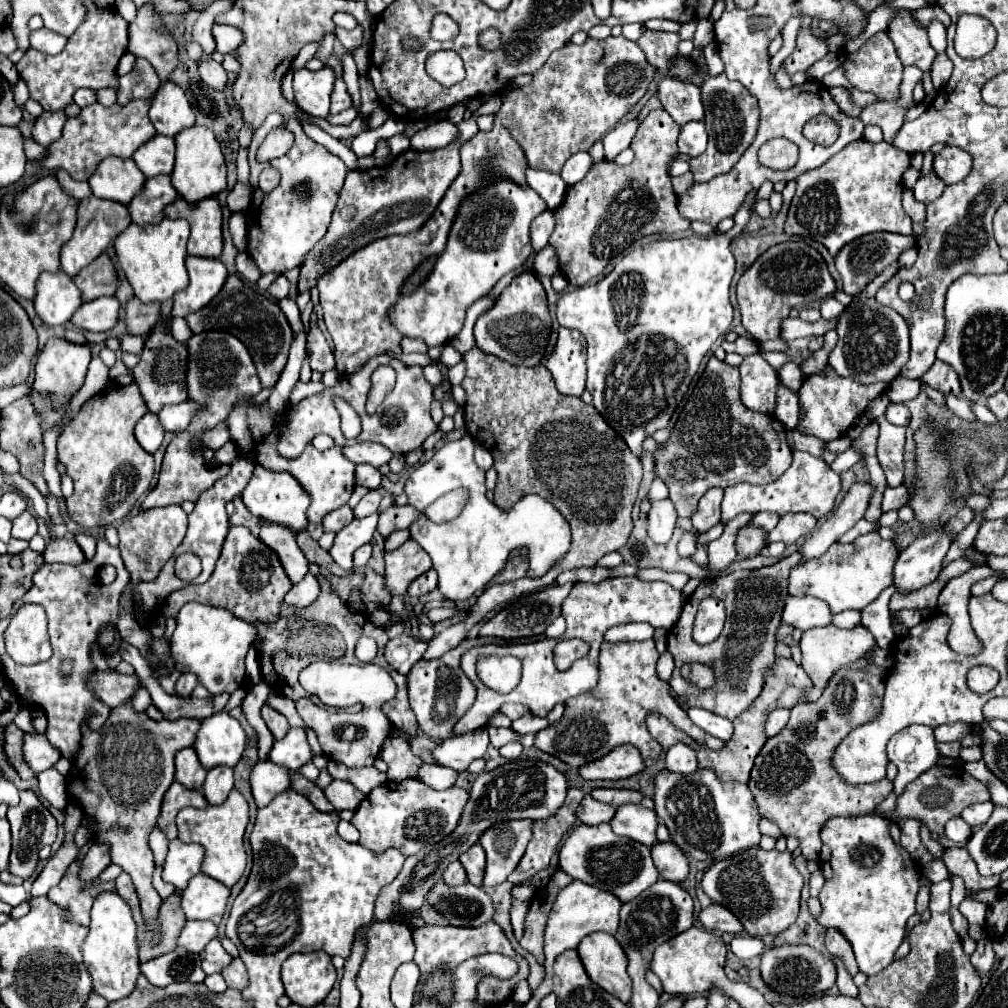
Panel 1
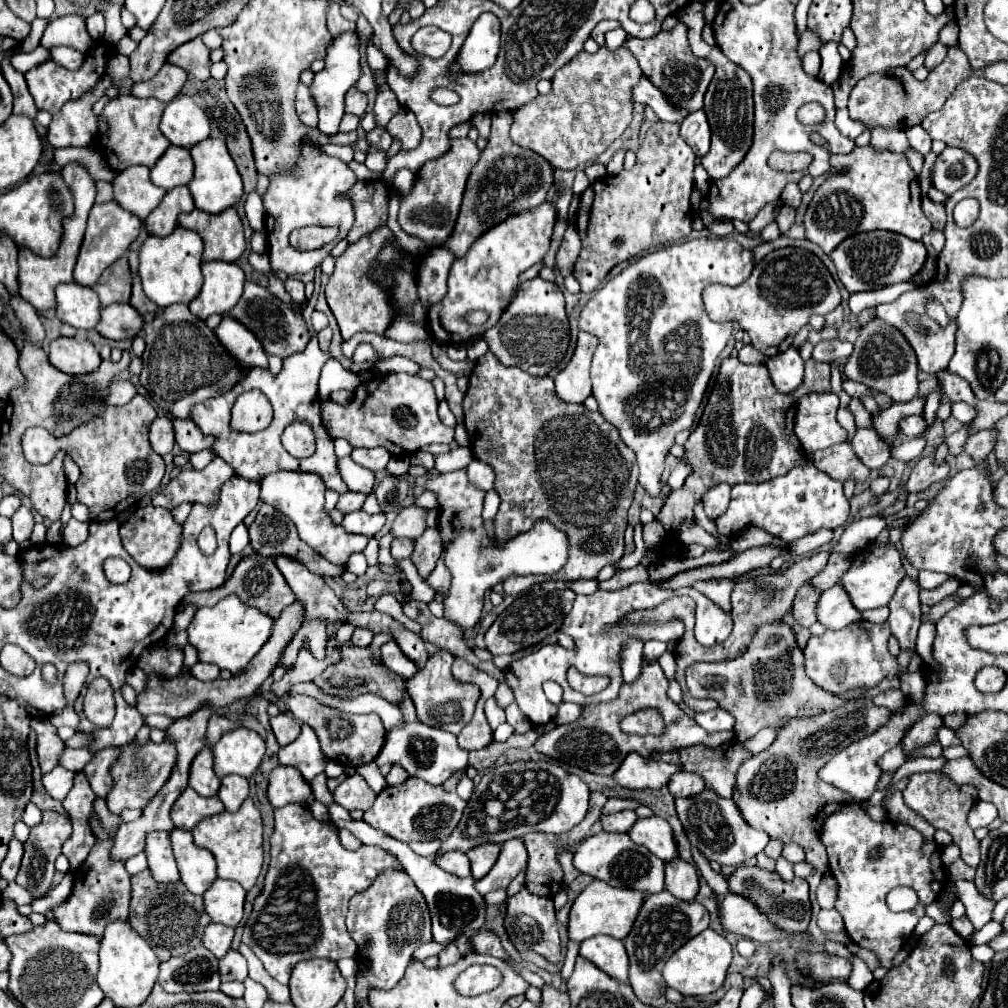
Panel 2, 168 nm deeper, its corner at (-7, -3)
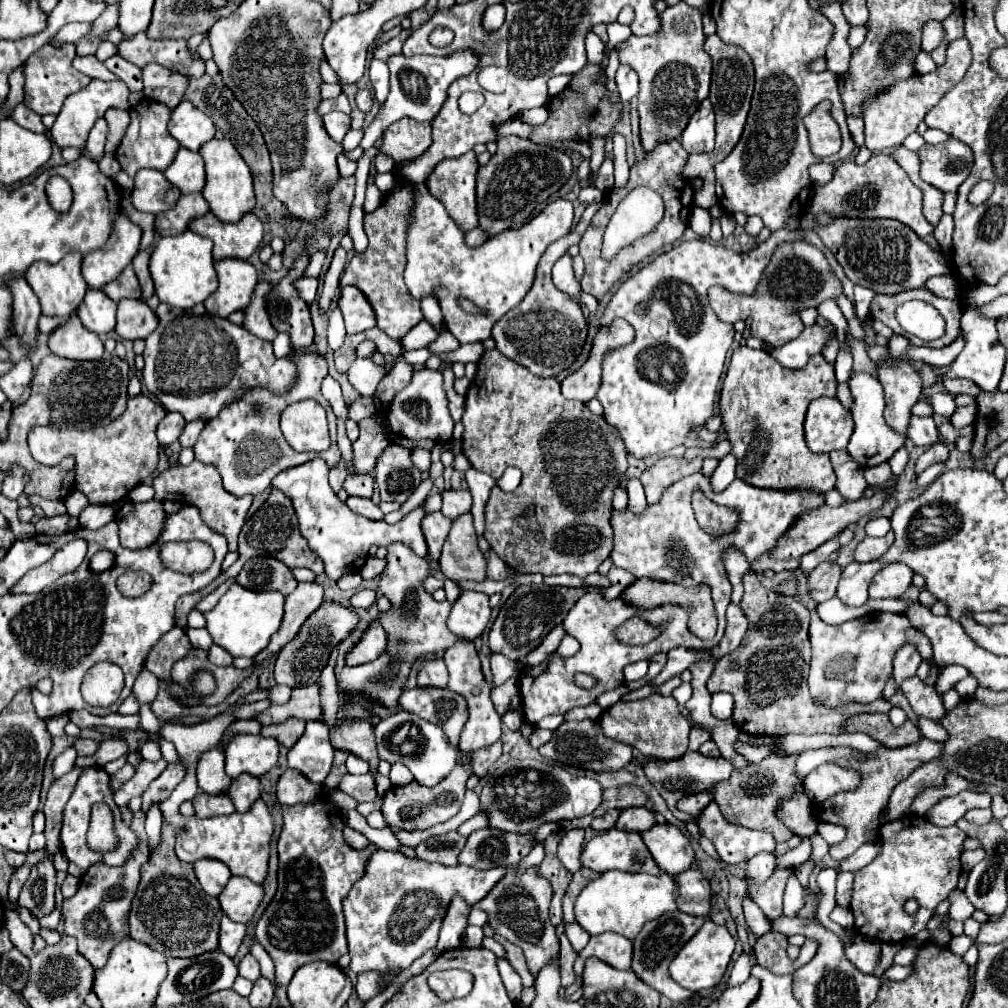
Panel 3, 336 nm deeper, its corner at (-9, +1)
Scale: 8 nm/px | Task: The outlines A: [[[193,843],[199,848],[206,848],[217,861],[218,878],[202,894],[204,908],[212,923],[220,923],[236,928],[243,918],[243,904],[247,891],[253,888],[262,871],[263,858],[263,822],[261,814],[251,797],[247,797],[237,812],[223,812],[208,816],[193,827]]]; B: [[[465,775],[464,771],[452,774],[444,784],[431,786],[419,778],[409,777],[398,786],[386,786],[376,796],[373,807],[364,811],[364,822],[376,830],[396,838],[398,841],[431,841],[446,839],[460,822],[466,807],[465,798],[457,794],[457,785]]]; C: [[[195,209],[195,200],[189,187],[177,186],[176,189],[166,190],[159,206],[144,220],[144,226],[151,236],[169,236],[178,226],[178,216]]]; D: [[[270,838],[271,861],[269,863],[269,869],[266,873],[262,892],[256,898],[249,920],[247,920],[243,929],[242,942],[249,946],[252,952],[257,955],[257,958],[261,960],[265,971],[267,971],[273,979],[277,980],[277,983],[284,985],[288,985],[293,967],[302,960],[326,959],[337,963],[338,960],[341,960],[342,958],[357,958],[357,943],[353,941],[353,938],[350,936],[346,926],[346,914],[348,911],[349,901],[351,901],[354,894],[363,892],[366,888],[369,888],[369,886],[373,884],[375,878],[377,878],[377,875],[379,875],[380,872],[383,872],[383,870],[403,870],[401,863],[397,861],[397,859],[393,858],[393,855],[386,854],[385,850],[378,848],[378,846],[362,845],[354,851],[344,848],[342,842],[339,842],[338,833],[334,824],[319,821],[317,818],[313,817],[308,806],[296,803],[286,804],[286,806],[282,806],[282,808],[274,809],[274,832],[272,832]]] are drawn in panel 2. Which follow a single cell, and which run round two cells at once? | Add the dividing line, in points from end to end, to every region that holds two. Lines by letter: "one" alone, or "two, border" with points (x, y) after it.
A: two, border (218, 877), (233, 879), (246, 891)
B: one
C: one
D: one

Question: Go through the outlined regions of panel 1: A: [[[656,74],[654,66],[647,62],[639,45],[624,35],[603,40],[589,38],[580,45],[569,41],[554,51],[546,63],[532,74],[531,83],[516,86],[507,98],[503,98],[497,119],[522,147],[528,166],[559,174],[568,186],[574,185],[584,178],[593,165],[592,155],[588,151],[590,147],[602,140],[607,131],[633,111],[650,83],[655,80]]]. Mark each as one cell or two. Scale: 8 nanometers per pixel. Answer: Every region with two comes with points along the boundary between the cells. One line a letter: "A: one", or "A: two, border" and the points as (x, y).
A: two, border (587, 151), (577, 151), (562, 166), (559, 173)

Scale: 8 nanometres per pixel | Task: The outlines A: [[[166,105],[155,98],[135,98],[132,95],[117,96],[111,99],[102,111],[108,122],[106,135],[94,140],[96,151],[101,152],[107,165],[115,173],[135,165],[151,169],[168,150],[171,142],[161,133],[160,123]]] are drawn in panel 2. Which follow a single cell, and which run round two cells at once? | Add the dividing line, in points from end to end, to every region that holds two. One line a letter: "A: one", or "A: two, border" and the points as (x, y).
A: one

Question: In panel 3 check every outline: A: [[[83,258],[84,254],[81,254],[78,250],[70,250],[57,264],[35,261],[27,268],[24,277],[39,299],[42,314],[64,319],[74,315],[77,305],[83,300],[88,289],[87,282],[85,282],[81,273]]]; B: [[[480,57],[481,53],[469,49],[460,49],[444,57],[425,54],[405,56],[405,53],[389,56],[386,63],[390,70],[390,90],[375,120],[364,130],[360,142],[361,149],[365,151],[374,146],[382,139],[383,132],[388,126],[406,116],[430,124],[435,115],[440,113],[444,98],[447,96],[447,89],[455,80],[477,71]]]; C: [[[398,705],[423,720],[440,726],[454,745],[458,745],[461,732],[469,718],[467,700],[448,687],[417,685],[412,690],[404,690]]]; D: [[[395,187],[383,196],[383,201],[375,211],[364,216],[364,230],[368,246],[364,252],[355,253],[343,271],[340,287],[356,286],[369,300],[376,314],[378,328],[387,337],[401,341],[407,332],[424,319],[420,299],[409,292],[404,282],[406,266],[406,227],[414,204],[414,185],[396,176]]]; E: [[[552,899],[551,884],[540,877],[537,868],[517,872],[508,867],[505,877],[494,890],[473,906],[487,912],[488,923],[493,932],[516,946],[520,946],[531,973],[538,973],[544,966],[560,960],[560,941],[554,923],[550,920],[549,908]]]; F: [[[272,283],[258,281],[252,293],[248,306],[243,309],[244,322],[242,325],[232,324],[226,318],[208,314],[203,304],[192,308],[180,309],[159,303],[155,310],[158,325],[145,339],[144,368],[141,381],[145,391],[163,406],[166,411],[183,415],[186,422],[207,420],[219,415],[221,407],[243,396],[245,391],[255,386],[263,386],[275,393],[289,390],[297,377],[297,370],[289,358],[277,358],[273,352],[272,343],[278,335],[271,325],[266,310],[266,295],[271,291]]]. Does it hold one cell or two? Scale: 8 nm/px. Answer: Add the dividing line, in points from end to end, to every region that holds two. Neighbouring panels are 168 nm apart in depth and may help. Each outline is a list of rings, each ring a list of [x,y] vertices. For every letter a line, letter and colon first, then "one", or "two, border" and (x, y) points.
A: one
B: one
C: one
D: one
E: one
F: two, border (241, 325), (250, 333), (271, 343)

